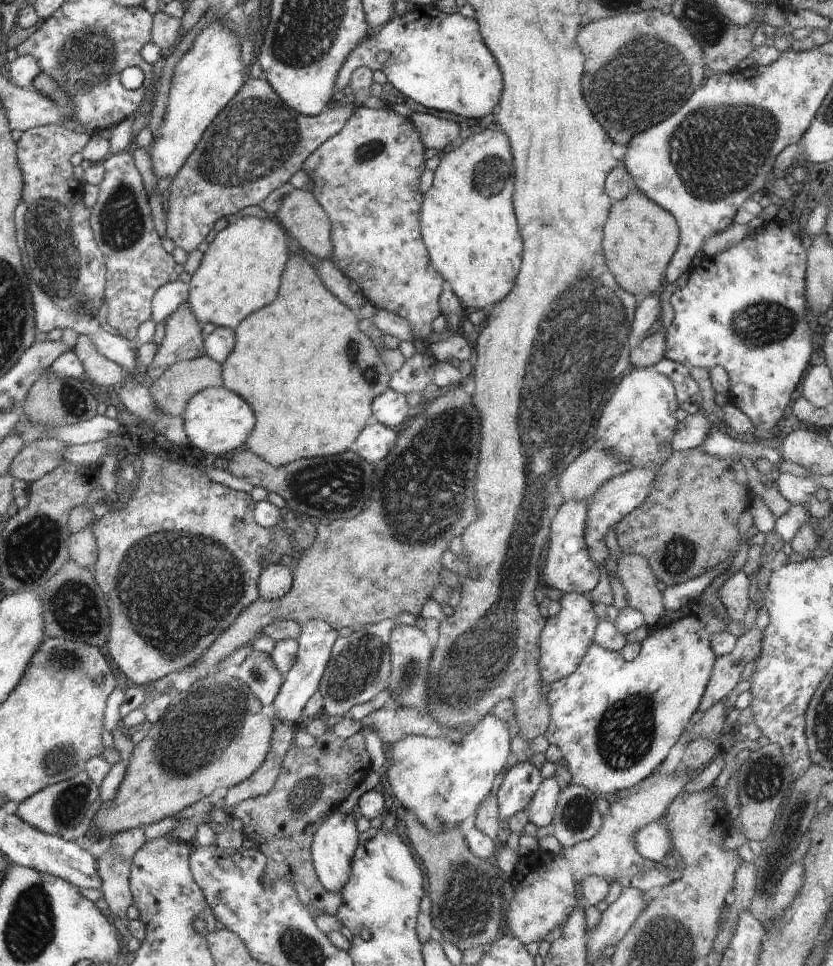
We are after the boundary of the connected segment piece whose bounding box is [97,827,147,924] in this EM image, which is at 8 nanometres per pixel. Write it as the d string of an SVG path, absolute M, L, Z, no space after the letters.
M143 827L120 832L109 843L106 853L97 859L98 874L102 878L102 897L118 924L127 920L127 910L133 905L129 886L131 863L146 842Z

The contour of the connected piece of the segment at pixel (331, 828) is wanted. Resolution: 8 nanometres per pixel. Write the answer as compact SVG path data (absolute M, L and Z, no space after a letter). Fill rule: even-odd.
M338 810L324 820L324 824L316 830L311 845L311 858L314 871L320 884L328 892L341 892L350 878L350 870L354 854L359 846L359 834L356 827L356 813L343 814Z

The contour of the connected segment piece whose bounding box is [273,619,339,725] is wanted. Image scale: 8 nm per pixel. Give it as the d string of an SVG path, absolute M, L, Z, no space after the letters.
M319 619L310 620L306 625L301 626L300 636L296 640L298 648L296 662L286 674L286 679L283 680L273 703L277 720L293 725L302 716L306 702L318 691L320 680L330 660L331 649L338 638L338 631Z

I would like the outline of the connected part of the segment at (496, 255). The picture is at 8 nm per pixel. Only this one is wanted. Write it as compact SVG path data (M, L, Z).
M494 130L466 132L464 142L454 150L449 148L440 153L440 158L434 183L423 196L420 208L420 230L430 262L465 308L482 309L496 305L514 287L523 254L523 241L512 206L514 164L508 138Z

